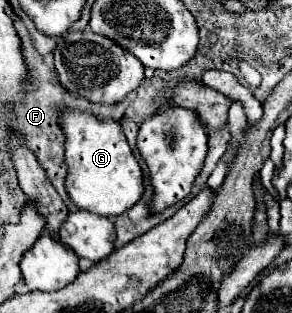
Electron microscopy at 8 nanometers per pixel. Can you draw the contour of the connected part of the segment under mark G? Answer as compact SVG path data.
M60 109L58 125L66 137L66 191L78 209L104 217L128 211L142 195L142 169L132 155L120 121L100 119L90 111Z

